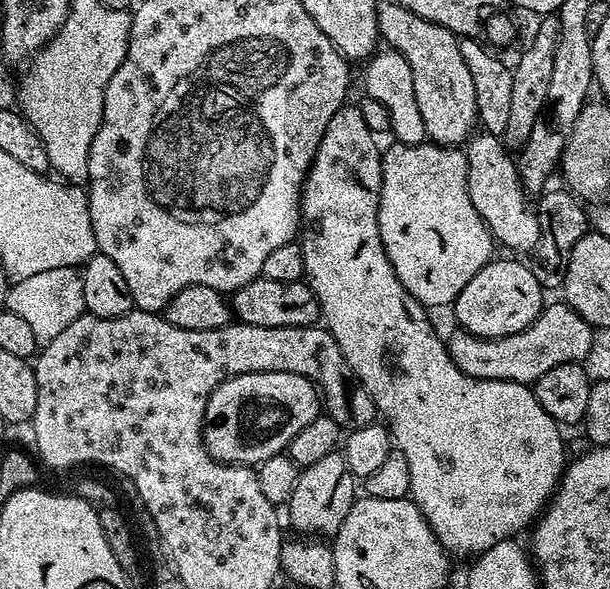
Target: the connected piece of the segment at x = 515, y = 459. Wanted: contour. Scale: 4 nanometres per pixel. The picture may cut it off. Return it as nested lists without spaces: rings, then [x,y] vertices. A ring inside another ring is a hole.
[[[347,103],[339,112],[332,114],[332,122],[328,122],[328,130],[324,130],[324,138],[320,138],[316,158],[310,163],[310,173],[307,174],[306,182],[302,186],[300,243],[304,254],[304,270],[306,271],[304,280],[305,283],[309,284],[312,294],[318,300],[321,323],[332,334],[332,338],[336,338],[336,346],[340,346],[340,354],[348,362],[348,366],[352,366],[356,378],[362,383],[364,390],[368,390],[372,402],[378,407],[379,417],[390,429],[393,447],[402,452],[404,459],[408,461],[409,499],[413,500],[415,506],[424,514],[424,518],[430,523],[430,528],[436,534],[436,538],[451,557],[468,556],[468,558],[475,558],[501,540],[511,539],[515,535],[513,532],[524,531],[523,533],[525,533],[542,515],[568,463],[566,444],[562,441],[563,429],[557,420],[546,413],[544,406],[540,406],[540,402],[534,397],[533,387],[507,380],[472,378],[461,372],[452,362],[443,337],[440,338],[434,333],[434,328],[430,325],[431,313],[422,307],[419,300],[412,298],[412,294],[408,294],[408,290],[404,290],[400,278],[396,278],[392,264],[388,262],[386,257],[378,226],[383,149],[378,148],[378,144],[374,140],[377,140],[376,134],[372,130],[368,130],[357,103]]]

